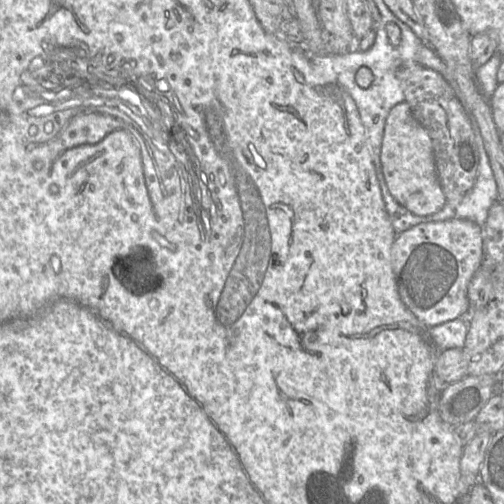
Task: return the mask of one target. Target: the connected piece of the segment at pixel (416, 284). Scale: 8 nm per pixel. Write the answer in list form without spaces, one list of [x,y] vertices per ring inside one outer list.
[[[465,219],[422,223],[399,234],[391,248],[391,260],[399,297],[406,308],[427,328],[458,318],[469,318],[469,283],[484,259],[482,226]]]

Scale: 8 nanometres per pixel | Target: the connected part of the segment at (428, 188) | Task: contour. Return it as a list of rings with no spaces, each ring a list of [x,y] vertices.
[[[406,102],[395,105],[386,119],[380,163],[390,194],[411,213],[417,216],[432,215],[446,204],[436,172],[432,141]]]

